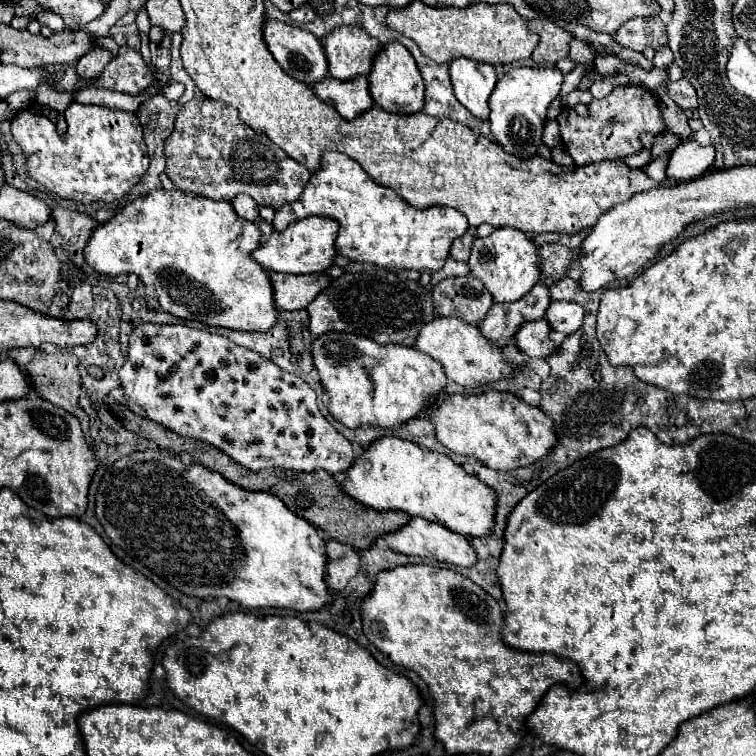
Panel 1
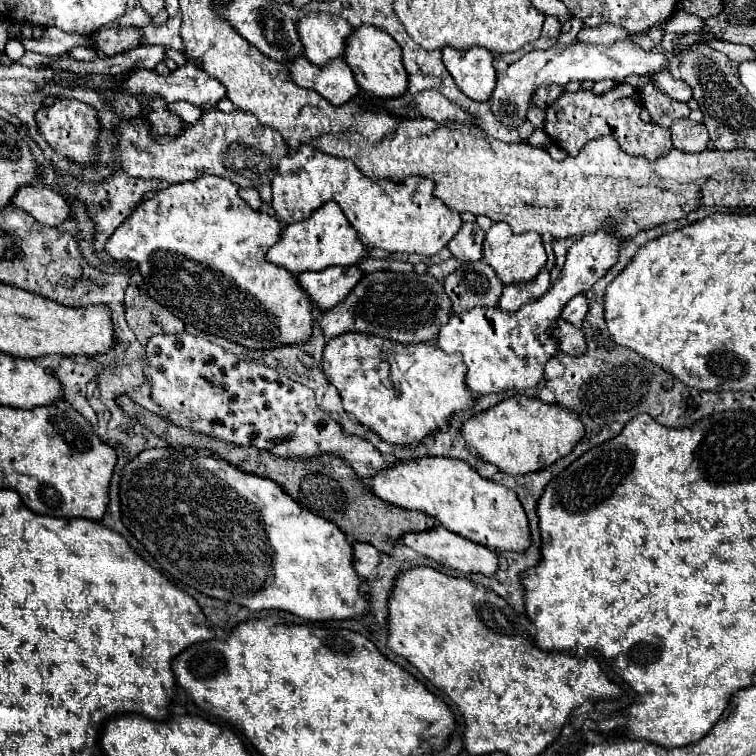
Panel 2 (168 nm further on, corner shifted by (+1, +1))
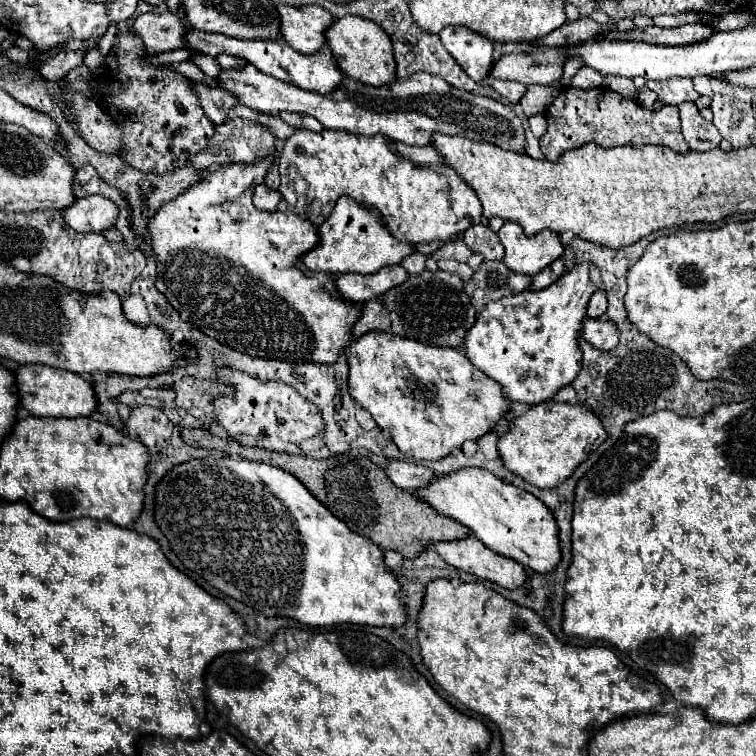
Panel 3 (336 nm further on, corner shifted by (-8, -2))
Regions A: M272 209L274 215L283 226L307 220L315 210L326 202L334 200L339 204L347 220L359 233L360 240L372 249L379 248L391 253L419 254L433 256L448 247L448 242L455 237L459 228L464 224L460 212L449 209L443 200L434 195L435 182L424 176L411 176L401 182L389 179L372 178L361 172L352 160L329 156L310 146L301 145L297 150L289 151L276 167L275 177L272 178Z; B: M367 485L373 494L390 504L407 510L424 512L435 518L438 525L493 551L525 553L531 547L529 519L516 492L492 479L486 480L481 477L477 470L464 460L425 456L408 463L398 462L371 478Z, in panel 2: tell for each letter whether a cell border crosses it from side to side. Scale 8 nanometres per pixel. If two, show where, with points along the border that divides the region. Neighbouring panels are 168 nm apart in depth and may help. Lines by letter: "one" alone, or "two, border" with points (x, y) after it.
A: one
B: one

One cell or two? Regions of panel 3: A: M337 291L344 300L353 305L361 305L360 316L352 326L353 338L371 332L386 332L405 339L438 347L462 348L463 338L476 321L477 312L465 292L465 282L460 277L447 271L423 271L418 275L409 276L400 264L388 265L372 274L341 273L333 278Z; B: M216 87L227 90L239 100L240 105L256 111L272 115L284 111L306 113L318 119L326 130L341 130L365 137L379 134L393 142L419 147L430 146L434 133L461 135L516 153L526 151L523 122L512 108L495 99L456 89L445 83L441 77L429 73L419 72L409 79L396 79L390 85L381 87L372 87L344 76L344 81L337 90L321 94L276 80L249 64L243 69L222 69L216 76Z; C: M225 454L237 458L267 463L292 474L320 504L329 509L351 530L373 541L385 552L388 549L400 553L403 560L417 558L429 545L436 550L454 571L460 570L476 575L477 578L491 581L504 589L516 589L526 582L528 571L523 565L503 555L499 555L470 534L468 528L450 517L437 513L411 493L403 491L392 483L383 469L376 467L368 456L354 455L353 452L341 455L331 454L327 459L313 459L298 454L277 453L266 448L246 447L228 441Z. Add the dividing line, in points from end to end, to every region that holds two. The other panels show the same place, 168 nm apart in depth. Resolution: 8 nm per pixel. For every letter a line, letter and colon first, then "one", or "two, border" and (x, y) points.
A: two, border (409, 277), (402, 283), (369, 298), (362, 305)
B: one
C: two, border (469, 534), (463, 538), (437, 540), (430, 544)

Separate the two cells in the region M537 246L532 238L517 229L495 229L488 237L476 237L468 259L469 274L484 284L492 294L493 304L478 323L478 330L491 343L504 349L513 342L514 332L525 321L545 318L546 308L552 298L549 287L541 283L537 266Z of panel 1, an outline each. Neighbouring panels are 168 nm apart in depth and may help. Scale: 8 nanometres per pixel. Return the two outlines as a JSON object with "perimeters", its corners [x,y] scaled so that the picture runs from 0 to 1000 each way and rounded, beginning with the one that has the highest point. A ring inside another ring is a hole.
{"perimeters":[[[[655,303],[646,313],[630,313],[619,343],[620,362],[640,376],[651,389],[652,401],[683,399],[716,373],[710,352],[710,325],[704,315],[684,303]]],[[[716,373],[683,399],[652,401],[642,419],[632,427],[632,437],[649,454],[667,462],[679,452],[680,439],[694,425],[721,421],[722,407],[730,394],[726,380]]]]}

